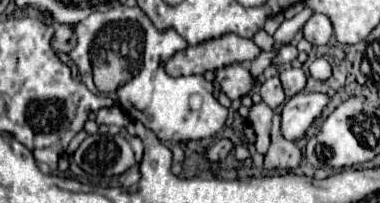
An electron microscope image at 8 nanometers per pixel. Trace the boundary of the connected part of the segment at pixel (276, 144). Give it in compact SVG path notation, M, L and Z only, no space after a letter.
M275 126L275 130L271 132L271 146L265 154L265 168L267 170L271 168L293 170L299 166L299 160L301 160L301 150L295 146L295 142L285 140Z

